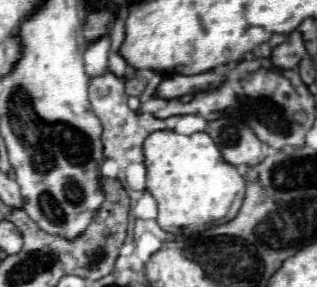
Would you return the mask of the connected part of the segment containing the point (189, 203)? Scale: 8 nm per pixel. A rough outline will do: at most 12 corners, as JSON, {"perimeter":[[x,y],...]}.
{"perimeter":[[209,134],[145,140],[165,232],[235,218],[245,180]]}

